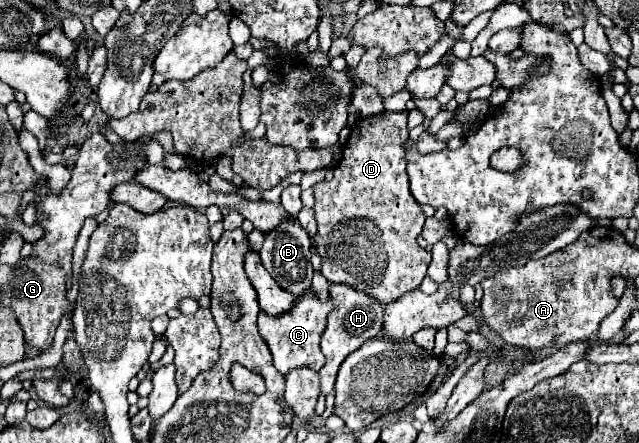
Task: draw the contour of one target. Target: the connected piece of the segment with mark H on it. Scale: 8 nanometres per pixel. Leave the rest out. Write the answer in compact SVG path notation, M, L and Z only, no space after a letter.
M331 284L331 296L337 304L337 310L333 314L329 314L327 318L327 328L321 336L321 352L325 354L325 366L319 370L319 380L321 380L321 392L329 394L333 392L333 384L335 384L335 376L337 370L341 366L341 362L355 352L365 340L375 338L381 330L381 318L383 318L383 304L373 302L371 298L365 298L365 294L357 294L357 290L353 290L351 286L345 284Z

